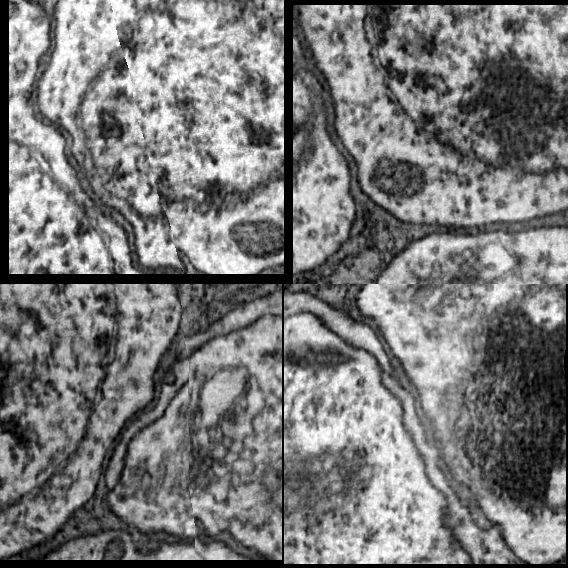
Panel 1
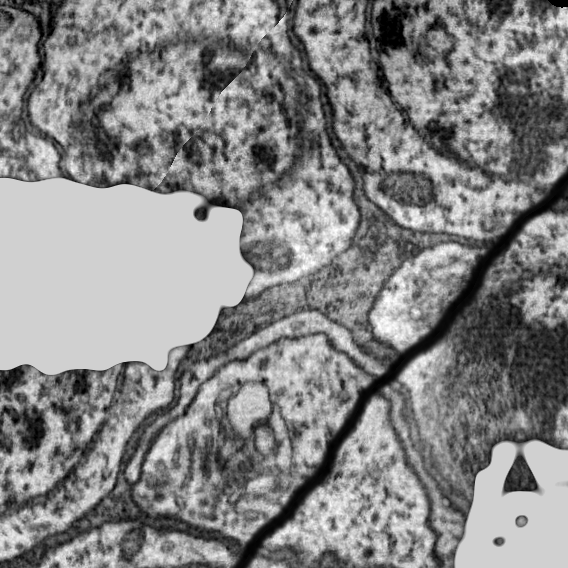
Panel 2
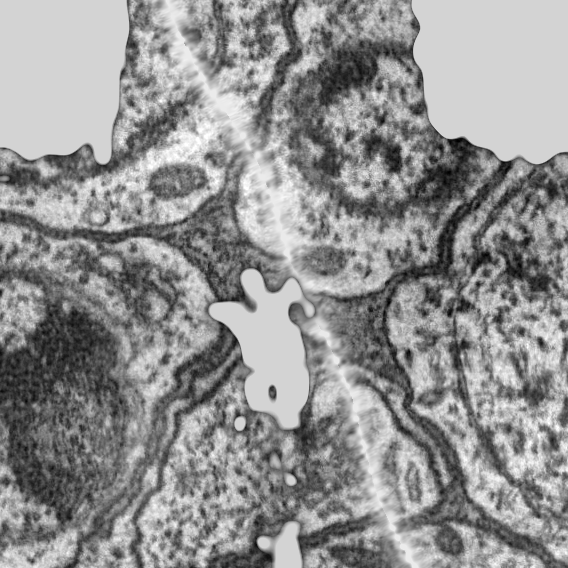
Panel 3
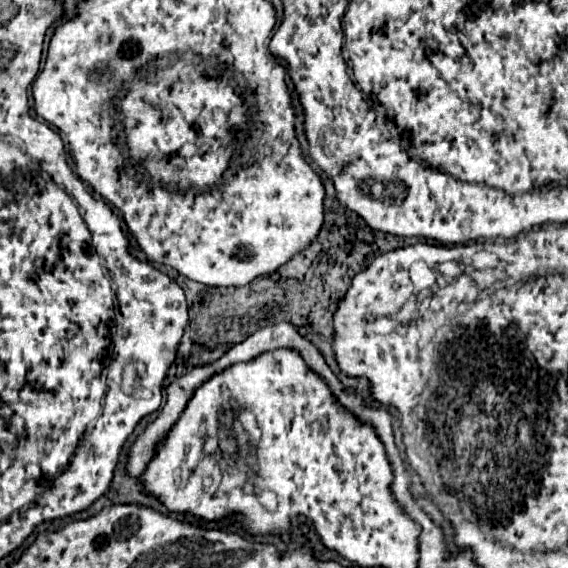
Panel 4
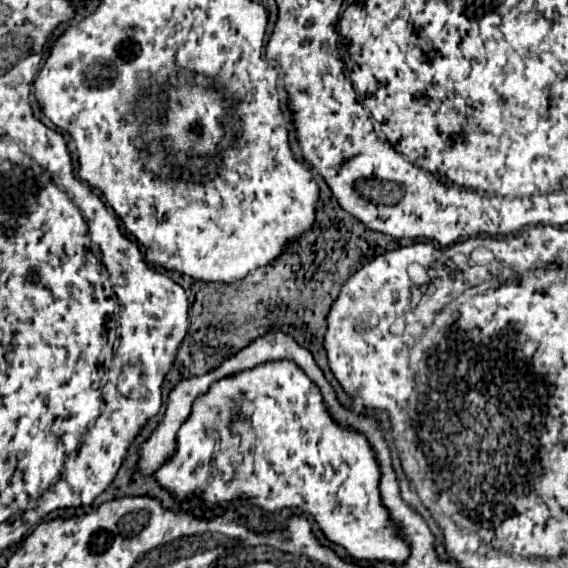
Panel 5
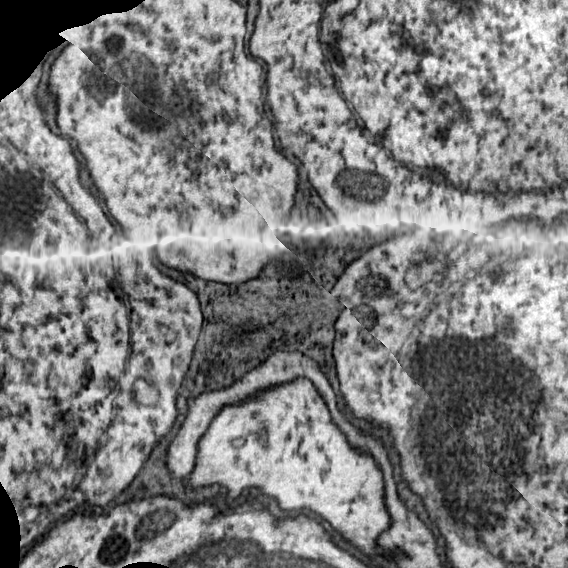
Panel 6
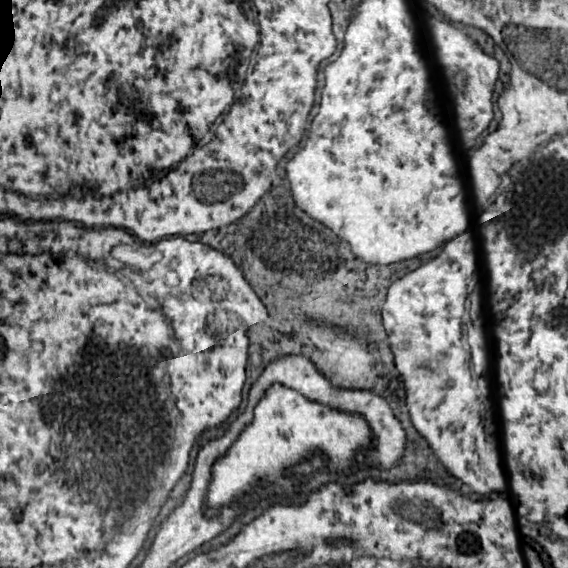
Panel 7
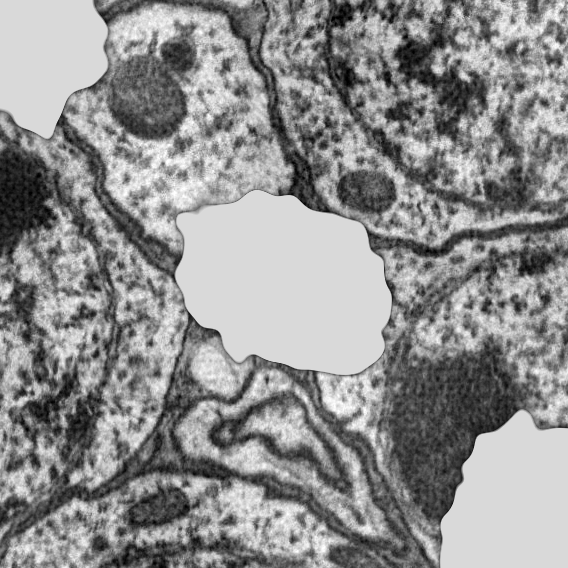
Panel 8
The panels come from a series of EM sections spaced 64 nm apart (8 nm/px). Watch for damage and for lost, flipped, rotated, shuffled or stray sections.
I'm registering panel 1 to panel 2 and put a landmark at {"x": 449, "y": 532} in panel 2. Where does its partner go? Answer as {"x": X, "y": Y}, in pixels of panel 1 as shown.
{"x": 449, "y": 533}

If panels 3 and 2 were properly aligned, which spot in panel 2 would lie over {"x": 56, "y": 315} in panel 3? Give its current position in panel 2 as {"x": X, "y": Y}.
{"x": 496, "y": 300}

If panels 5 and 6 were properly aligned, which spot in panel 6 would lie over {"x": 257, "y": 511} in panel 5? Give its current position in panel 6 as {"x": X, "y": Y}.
{"x": 270, "y": 518}

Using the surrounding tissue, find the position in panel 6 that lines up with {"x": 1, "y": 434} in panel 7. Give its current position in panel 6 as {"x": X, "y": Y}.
{"x": 559, "y": 425}

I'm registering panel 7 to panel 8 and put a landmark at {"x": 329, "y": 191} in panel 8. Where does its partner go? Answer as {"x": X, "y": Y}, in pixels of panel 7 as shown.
{"x": 260, "y": 185}

